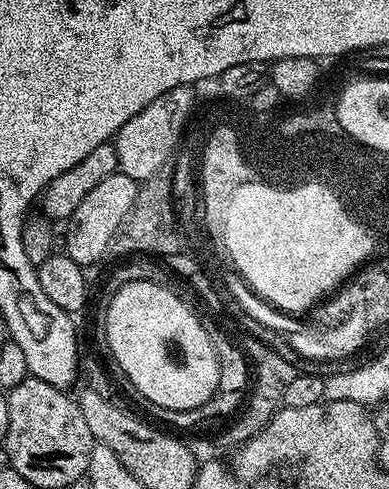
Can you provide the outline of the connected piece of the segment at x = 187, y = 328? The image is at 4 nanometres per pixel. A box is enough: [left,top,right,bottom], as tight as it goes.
[104,281,220,407]

